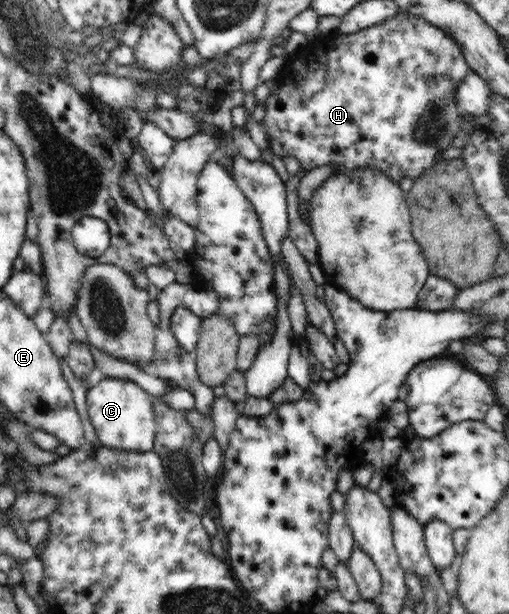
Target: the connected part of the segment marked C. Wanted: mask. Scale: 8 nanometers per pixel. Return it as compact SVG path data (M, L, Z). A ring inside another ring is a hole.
M101 377L86 394L88 416L98 435L99 445L124 452L150 452L156 437L153 397L129 379Z

